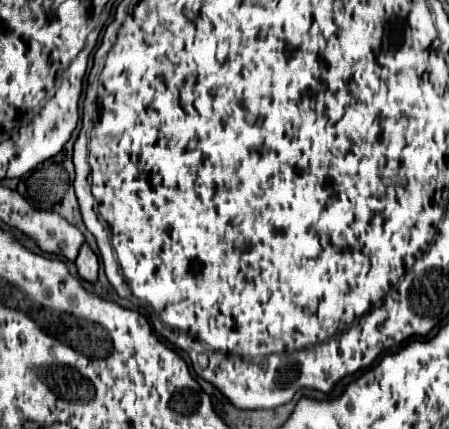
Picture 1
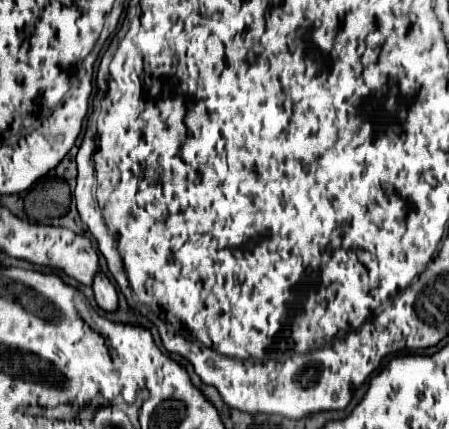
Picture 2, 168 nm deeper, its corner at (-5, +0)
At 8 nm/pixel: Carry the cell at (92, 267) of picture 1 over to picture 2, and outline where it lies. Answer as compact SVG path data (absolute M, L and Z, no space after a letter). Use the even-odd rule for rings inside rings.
M101 272L95 274L93 278L93 292L95 292L95 300L103 310L115 310L117 308L117 292L113 288L113 284L109 282L109 278Z

